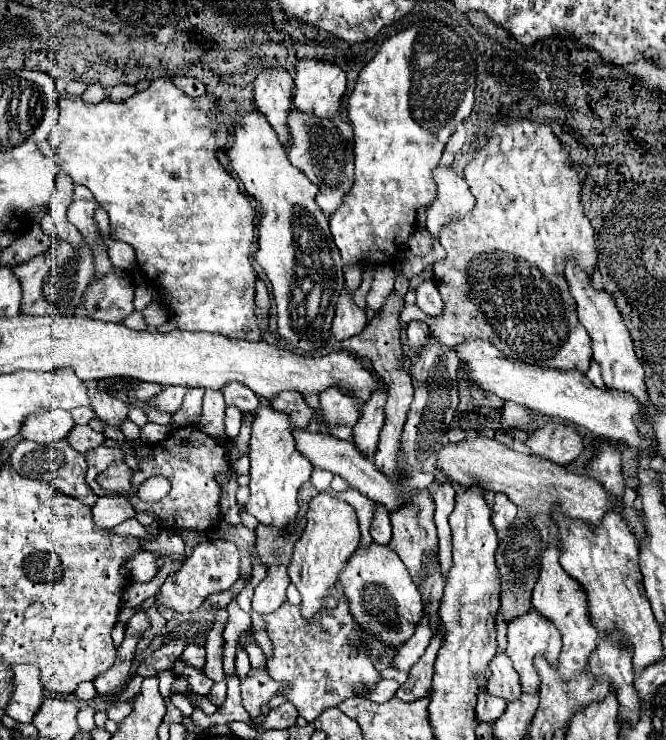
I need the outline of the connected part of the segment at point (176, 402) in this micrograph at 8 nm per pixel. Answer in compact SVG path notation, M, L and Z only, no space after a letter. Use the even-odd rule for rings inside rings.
M167 386L157 398L155 398L155 404L159 406L159 410L165 410L169 414L175 414L185 398L189 388L179 388L179 386Z

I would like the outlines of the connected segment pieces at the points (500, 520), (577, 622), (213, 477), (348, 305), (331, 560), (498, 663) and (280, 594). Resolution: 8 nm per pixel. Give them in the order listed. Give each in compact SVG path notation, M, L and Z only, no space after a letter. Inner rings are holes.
M501 492L495 494L495 506L493 506L493 514L491 514L491 522L495 526L495 530L507 530L513 522L513 518L517 516L517 506L511 504L511 500L507 500L507 496L503 496Z
M547 546L547 550L541 556L541 572L537 578L537 584L533 588L533 608L543 614L545 618L549 618L557 630L561 632L563 638L563 648L561 648L561 656L559 656L559 674L563 680L571 680L575 674L587 670L587 660L589 654L595 650L597 640L599 640L599 632L597 628L591 624L589 618L589 610L587 610L587 594L583 590L581 584L577 584L577 580L573 580L559 564L559 556L561 556L563 548L557 546Z
M183 426L171 432L171 436L155 446L151 446L151 454L147 458L139 458L137 460L137 470L133 470L131 476L131 488L125 492L125 496L129 496L135 512L149 512L153 516L157 516L159 524L163 528L173 528L173 530L195 530L195 532L205 532L211 526L215 526L219 522L219 500L221 500L221 482L219 476L229 472L229 454L227 454L227 440L219 440L213 438L209 434L205 434L199 426ZM151 476L165 476L171 482L171 492L159 500L159 502L141 502L139 498L135 498L135 490L141 482L145 482Z
M343 290L339 296L339 304L335 308L335 318L333 318L333 326L331 332L337 340L345 340L351 338L355 334L359 334L367 324L367 314L363 308L359 308L353 300L353 292Z
M319 492L309 502L307 526L299 544L295 544L295 552L289 564L289 576L293 574L293 584L303 596L303 602L301 602L303 618L313 618L315 614L325 612L323 596L327 596L327 588L337 582L339 570L355 552L355 548L359 546L359 540L361 540L359 520L351 504L333 498L329 492Z
M501 652L495 654L495 660L489 664L489 682L487 690L495 696L503 696L505 700L517 700L521 696L521 684L519 676L513 670L509 658Z
M279 564L279 568L267 568L267 578L255 588L253 610L257 614L275 612L287 598L285 590L289 584L291 578L287 576L287 564Z

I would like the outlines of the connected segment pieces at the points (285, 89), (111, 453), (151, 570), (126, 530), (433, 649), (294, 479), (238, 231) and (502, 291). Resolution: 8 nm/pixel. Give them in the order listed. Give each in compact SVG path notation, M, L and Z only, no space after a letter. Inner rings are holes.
M267 68L255 78L255 106L267 118L283 144L289 142L287 114L291 110L293 78L283 68Z
M99 446L99 448L93 448L85 454L87 458L87 484L93 488L93 492L97 496L103 496L107 494L103 486L97 484L97 476L109 466L109 462L125 462L125 454L121 448L109 448L109 446Z
M145 550L135 552L135 556L129 556L129 560L125 564L125 568L129 572L129 580L131 582L149 582L157 572L155 560L157 560L157 556L151 552L145 552Z
M129 518L129 520L125 520L123 524L115 526L111 532L115 532L115 534L121 534L121 536L137 536L137 538L149 538L149 530L147 530L147 526L139 524L135 518Z
M441 628L437 632L437 636L431 638L431 644L427 646L425 654L411 666L409 680L405 684L401 684L401 688L397 690L399 700L413 702L417 698L431 694L431 682L433 682L433 674L435 674L435 668L433 668L435 656L437 656L439 648L443 646L443 636L445 636L445 628Z
M259 406L259 412L255 412L255 420L253 420L249 458L251 458L251 474L249 474L251 498L245 510L251 516L255 516L261 524L273 524L281 528L293 522L299 510L297 492L301 484L311 478L313 464L297 450L293 424L291 420L287 420L285 412L277 412L271 406Z
M153 80L147 90L137 92L131 96L127 102L113 102L113 100L103 100L99 104L87 104L83 96L67 96L63 94L59 98L59 122L49 134L47 140L43 140L41 152L51 158L63 172L71 176L75 184L81 184L91 190L95 200L103 210L109 214L109 226L111 226L111 238L113 240L123 240L135 248L137 262L143 268L143 272L149 276L149 280L157 282L165 292L165 306L171 312L171 318L177 320L179 328L183 330L203 330L203 332L217 332L227 338L243 338L251 342L261 340L261 332L257 326L257 316L253 312L253 296L255 296L255 280L257 274L253 270L253 248L255 248L255 210L247 196L241 192L239 182L219 164L215 152L227 144L227 126L221 120L219 124L213 124L207 120L207 114L215 112L213 96L203 94L199 98L187 96L183 90L179 90L171 80Z
M523 116L509 118L507 124L493 128L493 134L487 138L481 152L467 164L463 174L477 202L465 218L443 226L439 240L447 256L433 264L433 278L445 308L441 316L427 320L427 314L420 312L417 305L406 304L399 315L401 325L421 320L445 346L455 346L469 336L477 336L495 344L505 356L523 362L587 372L591 362L591 338L579 324L575 300L563 276L563 260L575 256L581 268L593 272L597 264L597 246L593 228L581 206L583 180L571 164L569 150L563 150L551 126L537 124Z

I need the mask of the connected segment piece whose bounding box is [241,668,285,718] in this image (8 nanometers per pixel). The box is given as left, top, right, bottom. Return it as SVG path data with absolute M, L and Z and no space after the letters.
M251 668L247 678L241 682L241 704L249 712L249 716L259 716L261 706L269 702L271 696L279 694L285 684L271 680L267 668Z

